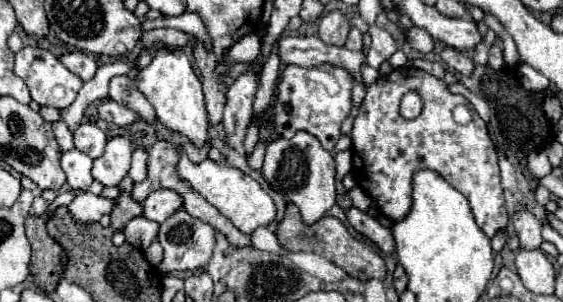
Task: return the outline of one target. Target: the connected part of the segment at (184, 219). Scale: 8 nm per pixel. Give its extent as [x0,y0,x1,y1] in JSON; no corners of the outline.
[157,210,215,276]

